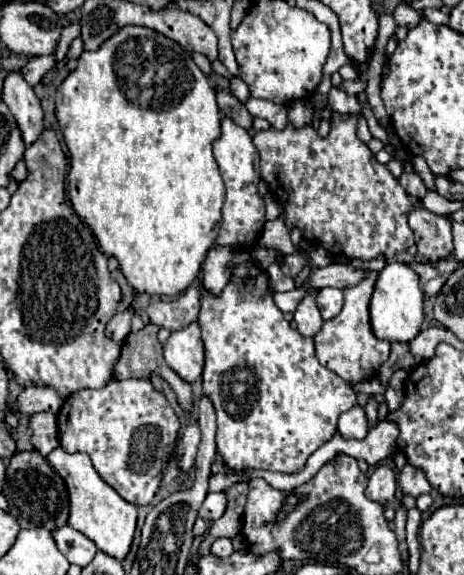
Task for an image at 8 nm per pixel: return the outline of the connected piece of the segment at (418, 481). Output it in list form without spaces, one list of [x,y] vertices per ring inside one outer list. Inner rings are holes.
[[[405,464],[403,470],[399,472],[399,486],[401,486],[403,494],[409,494],[413,498],[431,492],[431,484],[427,482],[423,470],[419,470],[411,464]]]

